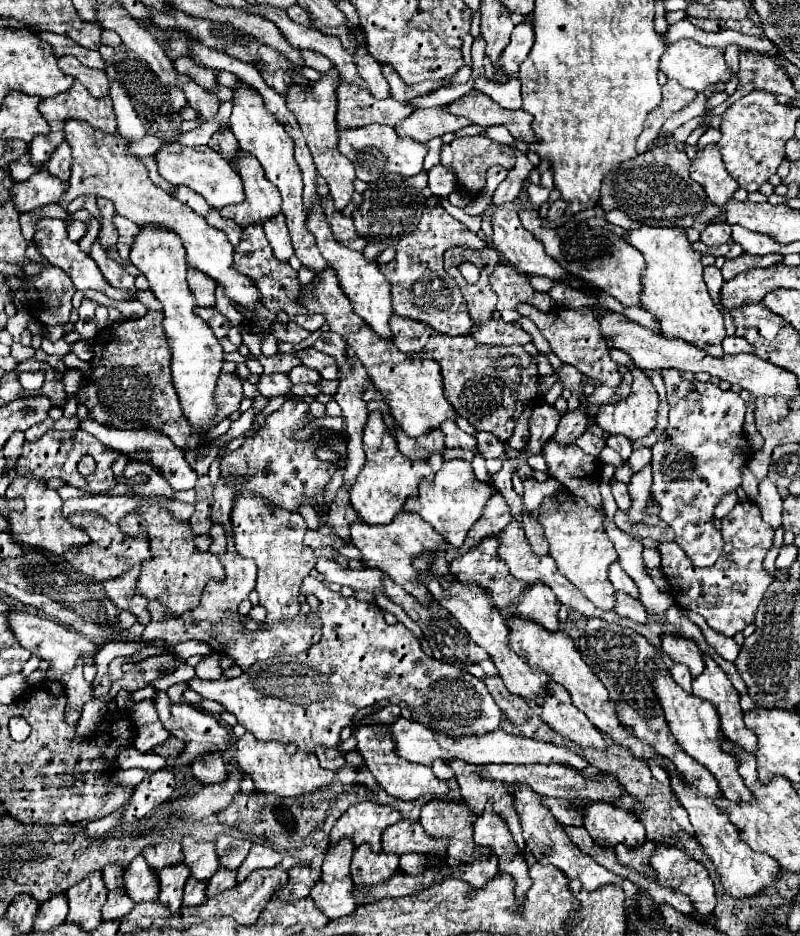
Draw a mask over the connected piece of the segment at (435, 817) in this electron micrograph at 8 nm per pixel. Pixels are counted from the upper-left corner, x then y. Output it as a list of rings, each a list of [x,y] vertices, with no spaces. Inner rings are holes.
[[[431,800],[421,808],[421,826],[423,830],[435,838],[435,834],[449,834],[449,850],[447,850],[447,866],[453,870],[453,878],[465,882],[471,890],[481,890],[485,884],[495,878],[497,870],[497,858],[489,854],[489,850],[481,850],[473,842],[473,820],[475,814],[463,804],[463,802],[447,802],[447,800]]]

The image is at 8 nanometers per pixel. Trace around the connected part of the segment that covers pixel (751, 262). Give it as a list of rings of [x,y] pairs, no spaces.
[[[741,254],[733,260],[727,260],[721,268],[723,272],[723,280],[731,280],[735,278],[737,274],[749,270],[749,268],[767,268],[769,266],[774,266],[779,263],[778,254],[769,254],[765,256],[751,256],[751,254]]]

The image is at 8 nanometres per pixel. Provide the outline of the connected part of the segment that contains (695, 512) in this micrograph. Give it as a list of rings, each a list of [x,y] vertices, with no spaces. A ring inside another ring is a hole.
[[[661,370],[665,388],[667,388],[667,400],[669,400],[669,424],[659,438],[659,442],[651,448],[653,450],[653,502],[661,506],[659,518],[667,522],[675,532],[675,542],[685,550],[689,560],[695,566],[709,568],[717,562],[717,558],[723,554],[723,538],[721,532],[713,524],[713,510],[719,504],[719,500],[735,492],[743,482],[743,466],[747,464],[747,454],[743,450],[749,450],[745,434],[743,434],[743,416],[745,416],[745,402],[739,398],[733,390],[721,390],[713,382],[699,382],[699,380],[685,380],[681,378],[679,370]]]

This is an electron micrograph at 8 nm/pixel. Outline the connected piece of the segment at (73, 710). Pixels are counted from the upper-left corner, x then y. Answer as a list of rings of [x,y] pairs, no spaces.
[[[77,666],[77,670],[73,670],[71,674],[65,674],[65,678],[61,678],[61,684],[65,686],[65,694],[67,694],[65,722],[75,724],[81,716],[83,704],[93,698],[91,684],[83,678],[83,668],[81,666]]]

